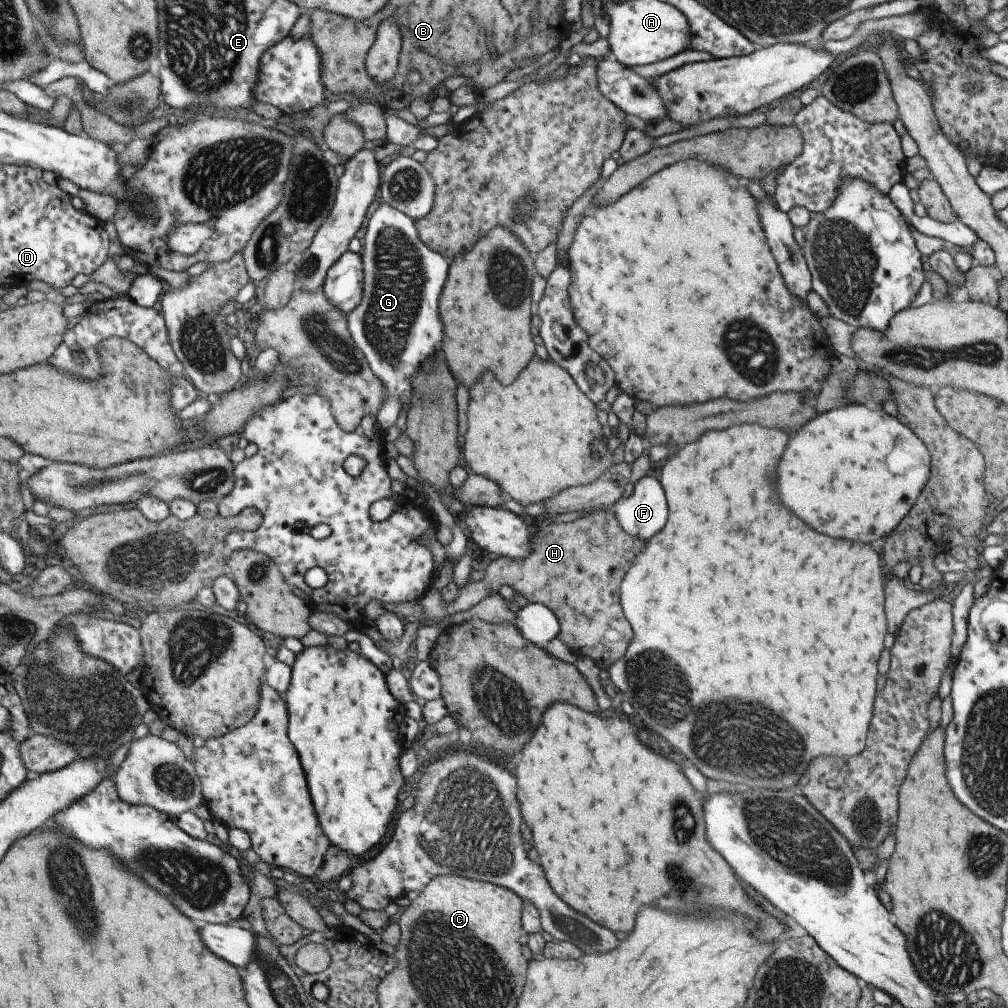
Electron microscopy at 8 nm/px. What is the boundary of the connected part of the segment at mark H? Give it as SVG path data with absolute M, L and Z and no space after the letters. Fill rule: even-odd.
M597 509L587 511L570 522L541 525L530 546L532 549L524 557L518 559L498 557L492 560L481 575L472 577L469 582L458 589L458 595L452 601L444 601L437 594L435 586L431 584L417 600L421 605L423 618L436 620L455 614L455 612L465 612L485 596L497 594L498 586L505 584L515 589L529 603L541 603L551 610L558 620L556 638L565 643L576 656L589 656L597 667L602 671L606 670L625 652L631 640L632 628L622 613L619 587L634 556L637 556L643 548L643 540L627 534L620 527L611 509Z

